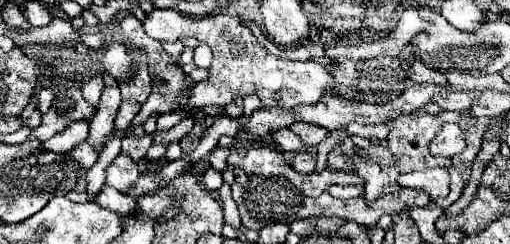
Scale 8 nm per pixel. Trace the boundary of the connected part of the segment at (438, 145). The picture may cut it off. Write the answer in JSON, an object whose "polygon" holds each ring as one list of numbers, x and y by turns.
{"polygon":[[445,123,429,143,429,153,453,157,465,149,463,131,455,123]]}

